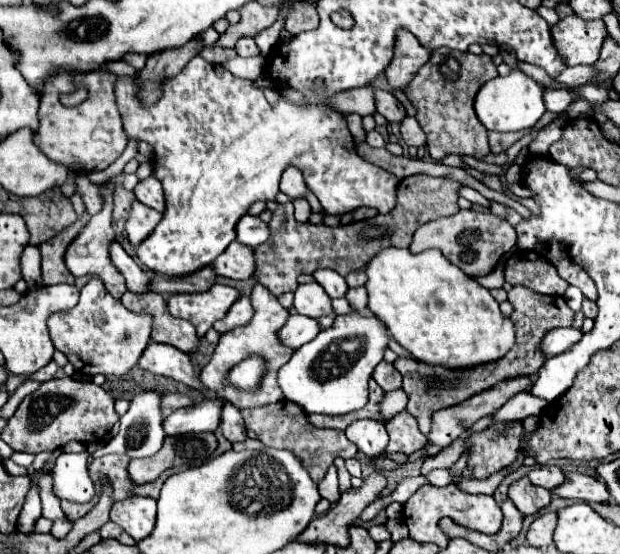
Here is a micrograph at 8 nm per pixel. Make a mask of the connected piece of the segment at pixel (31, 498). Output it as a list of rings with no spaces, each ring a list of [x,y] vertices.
[[[59,448],[57,452],[51,452],[51,458],[47,460],[45,468],[33,472],[33,476],[31,476],[31,488],[29,488],[29,492],[27,492],[27,496],[25,496],[25,504],[23,504],[23,510],[21,510],[19,520],[17,520],[17,530],[19,530],[19,532],[25,532],[25,534],[31,534],[31,532],[33,532],[33,524],[35,524],[35,520],[41,516],[41,500],[39,500],[37,480],[43,478],[45,474],[51,474],[53,464],[55,464],[57,456],[61,456],[61,454],[63,454],[61,448]]]

